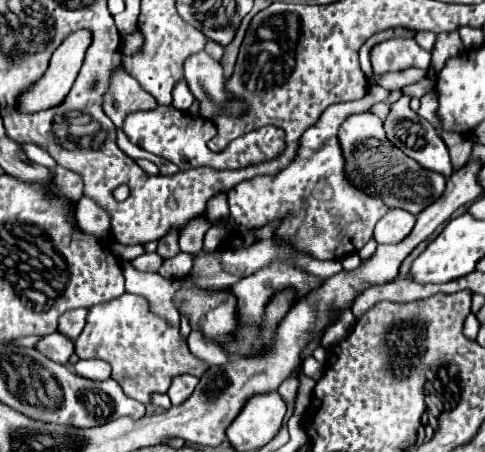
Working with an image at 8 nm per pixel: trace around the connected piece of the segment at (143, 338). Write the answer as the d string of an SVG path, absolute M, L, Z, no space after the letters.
M123 293L119 299L89 309L87 325L75 339L75 353L79 353L79 359L97 357L107 361L113 367L111 377L123 387L125 395L143 405L151 403L153 393L167 393L173 377L185 373L201 377L203 369L209 367L189 351L177 327L171 327L163 317L155 315L147 299L133 293Z

